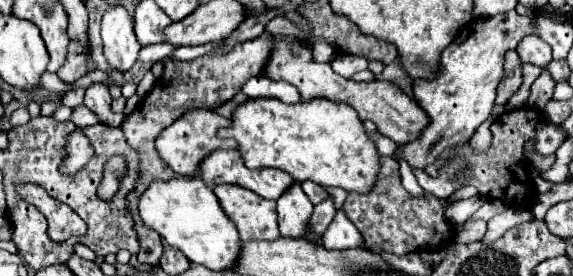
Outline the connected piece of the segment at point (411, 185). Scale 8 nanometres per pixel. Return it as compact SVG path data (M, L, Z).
M396 158L396 162L400 164L400 174L402 174L402 184L404 184L404 188L408 190L408 192L414 192L414 196L418 194L424 194L424 190L420 188L420 184L416 182L416 178L414 178L414 174L412 174L412 168L410 168L410 164L406 162L406 160L398 160Z

